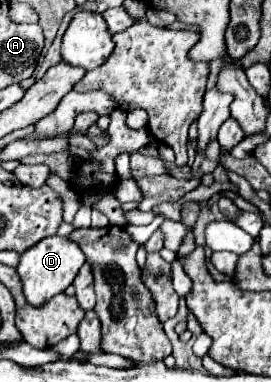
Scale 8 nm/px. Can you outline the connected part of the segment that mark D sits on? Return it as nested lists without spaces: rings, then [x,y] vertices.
[[[51,236],[51,238],[37,242],[33,248],[29,248],[27,252],[21,254],[21,260],[17,266],[17,274],[21,278],[23,294],[25,294],[27,302],[33,306],[41,306],[41,304],[49,302],[53,296],[57,296],[59,292],[65,292],[65,288],[71,286],[73,278],[77,276],[77,272],[83,264],[85,264],[85,256],[83,256],[81,248],[67,238]]]

